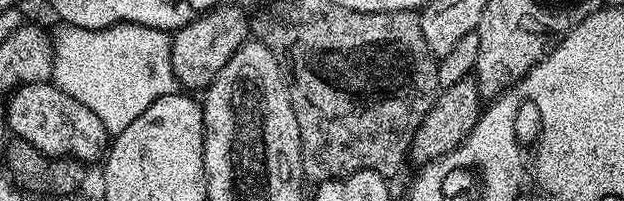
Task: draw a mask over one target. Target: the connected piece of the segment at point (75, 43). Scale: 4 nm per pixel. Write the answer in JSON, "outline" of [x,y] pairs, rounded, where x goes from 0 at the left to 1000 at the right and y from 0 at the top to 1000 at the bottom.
{"outline":[[[95,119],[93,149],[85,149],[87,209],[87,358],[85,418],[103,473],[115,473],[141,552],[154,552],[167,612],[171,667],[186,672],[212,612],[212,592],[224,592],[250,493],[280,458],[282,408],[276,353],[276,184],[271,159],[231,134],[229,124],[181,124],[171,144],[136,144],[120,124]]]}

